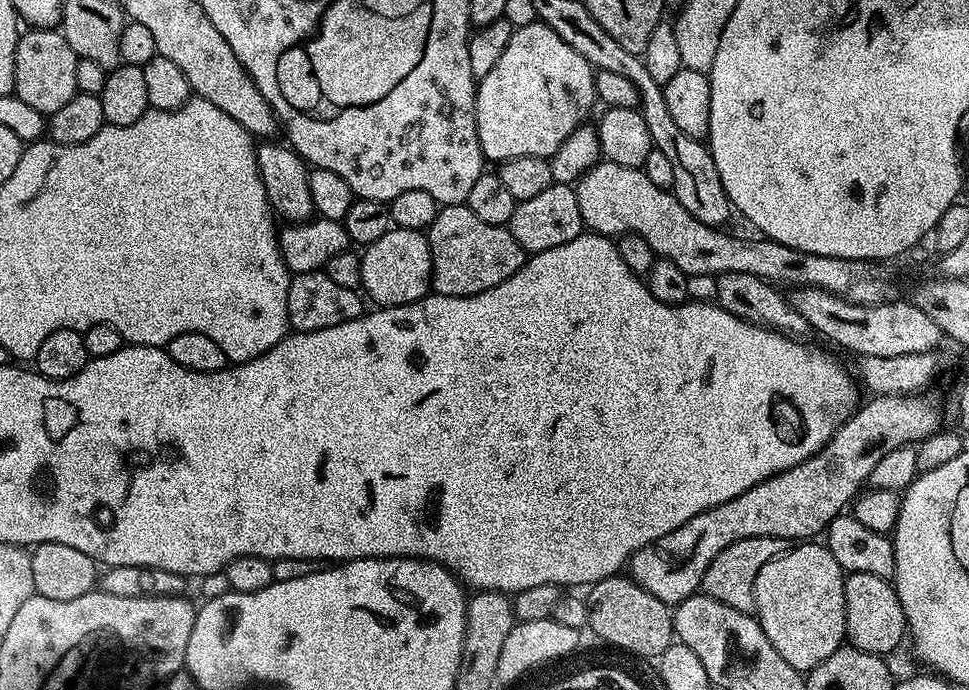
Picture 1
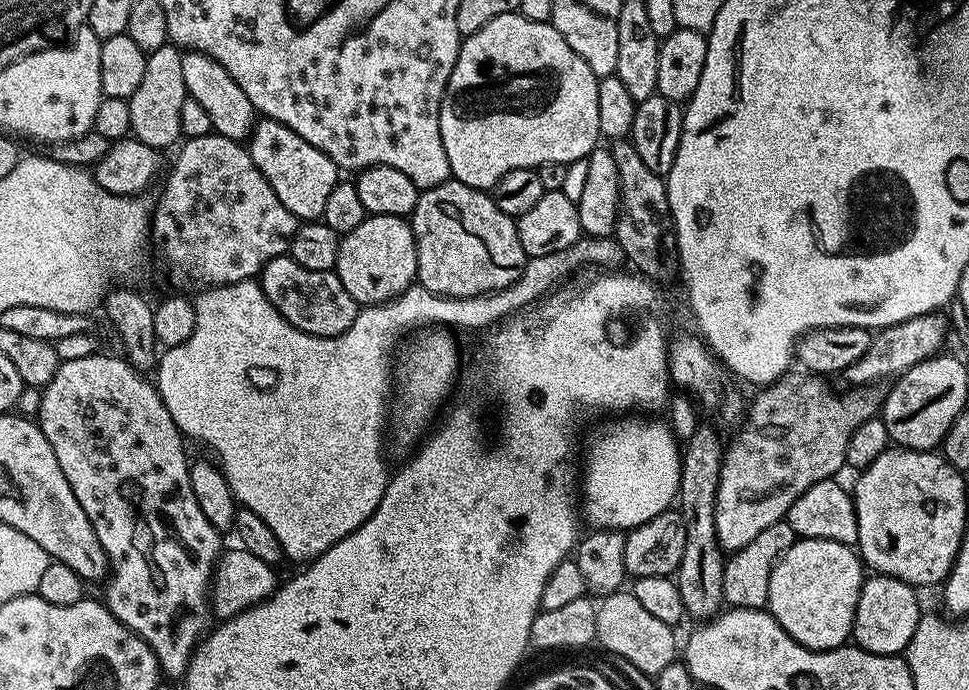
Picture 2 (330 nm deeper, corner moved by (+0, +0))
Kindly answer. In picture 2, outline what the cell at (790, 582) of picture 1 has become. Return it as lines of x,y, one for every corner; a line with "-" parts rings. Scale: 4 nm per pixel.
822,538
797,539
785,550
770,574
767,611
802,646
815,652
843,648
852,635
858,594
866,568
855,547

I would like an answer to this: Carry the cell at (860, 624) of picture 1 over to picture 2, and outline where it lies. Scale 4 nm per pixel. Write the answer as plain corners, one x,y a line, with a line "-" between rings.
879,574
867,577
858,594
858,606
852,623
851,639
855,647
879,656
898,656
908,647
922,615
917,589
898,578

